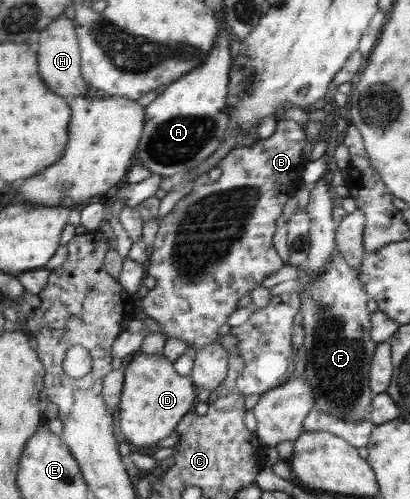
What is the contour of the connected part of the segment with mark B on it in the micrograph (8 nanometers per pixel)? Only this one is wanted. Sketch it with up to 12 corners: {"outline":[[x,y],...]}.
{"outline":[[305,129],[230,150],[159,223],[141,309],[197,349],[286,265]]}

